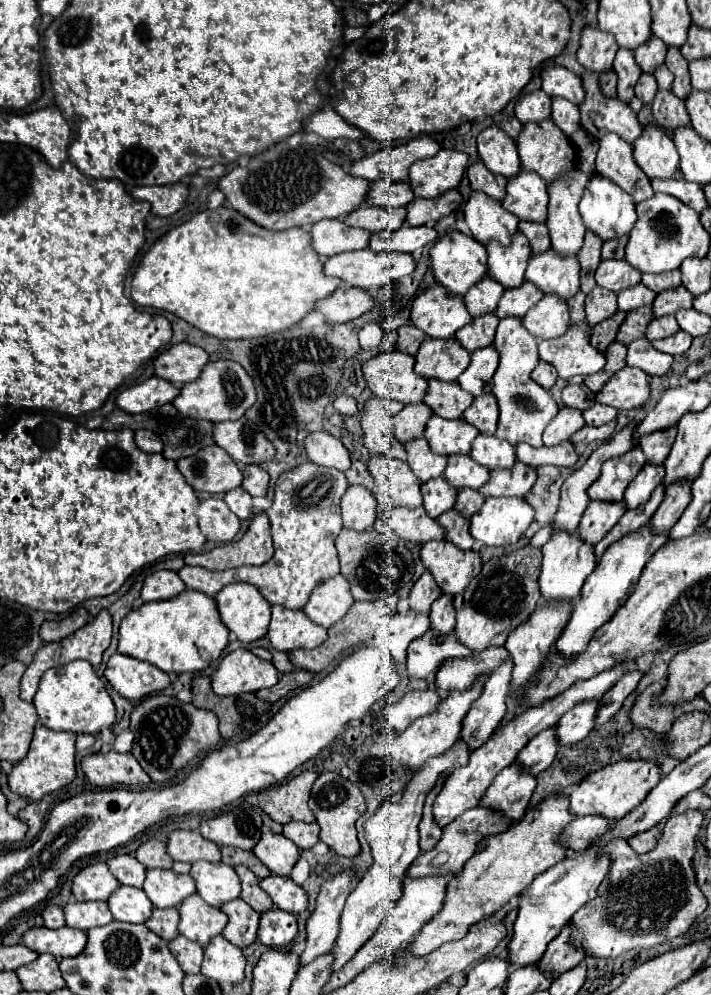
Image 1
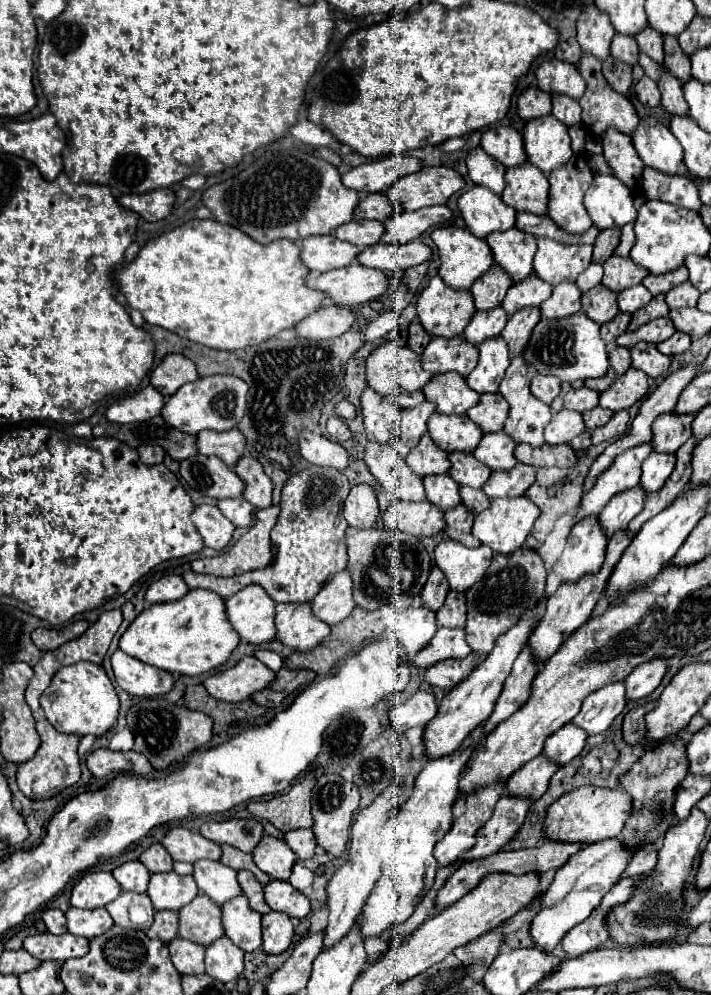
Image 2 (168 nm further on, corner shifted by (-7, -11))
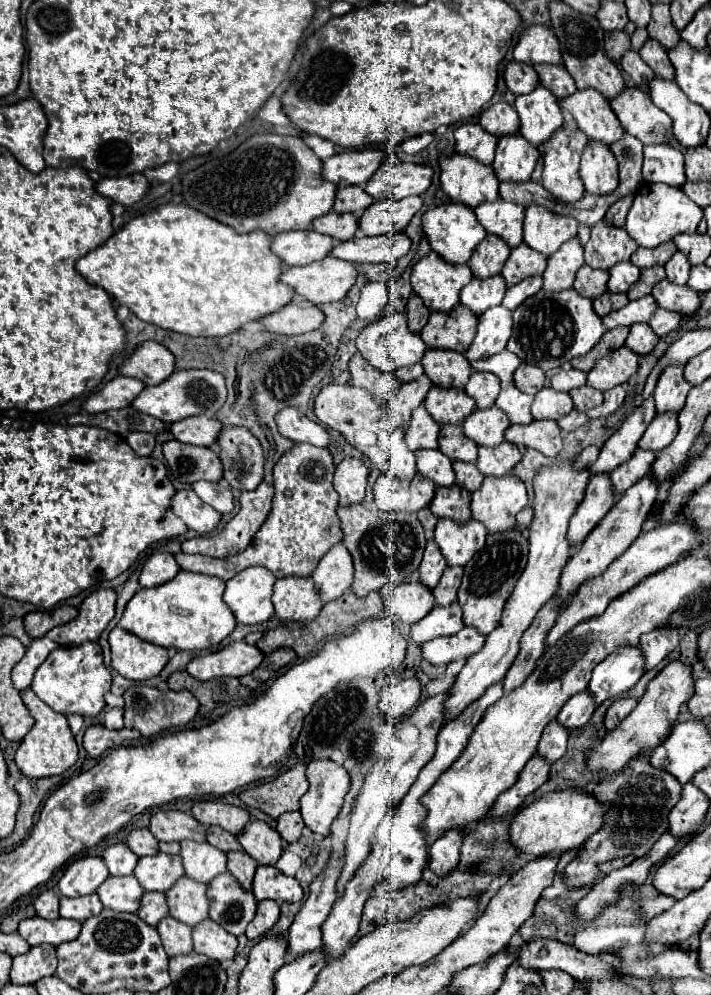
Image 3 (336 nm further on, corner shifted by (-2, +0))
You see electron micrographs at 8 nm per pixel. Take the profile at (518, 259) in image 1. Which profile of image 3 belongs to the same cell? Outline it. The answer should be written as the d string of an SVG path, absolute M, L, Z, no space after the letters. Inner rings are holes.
M496 200L494 204L480 204L476 210L478 222L484 226L488 234L502 238L510 248L516 248L522 242L522 222L524 222L524 206Z

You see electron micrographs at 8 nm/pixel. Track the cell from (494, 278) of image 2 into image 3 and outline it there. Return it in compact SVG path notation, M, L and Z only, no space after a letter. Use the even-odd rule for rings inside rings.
M488 236L478 246L478 252L474 252L468 266L474 274L474 278L486 280L486 278L498 276L502 272L508 256L510 256L510 248L506 248L506 244L502 244L502 240L498 240L496 236Z

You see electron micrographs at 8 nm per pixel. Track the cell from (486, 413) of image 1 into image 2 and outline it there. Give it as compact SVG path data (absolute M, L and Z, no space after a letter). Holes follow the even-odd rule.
M499 393L481 395L479 403L467 411L467 415L469 415L485 433L503 429L503 423L505 423L505 419L507 419L507 413L509 413L509 403L507 403Z

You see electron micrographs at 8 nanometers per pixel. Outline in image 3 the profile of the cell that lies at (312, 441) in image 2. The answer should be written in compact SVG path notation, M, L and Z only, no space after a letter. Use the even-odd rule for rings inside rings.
M284 408L278 412L276 418L278 430L282 436L290 438L292 442L306 442L318 448L330 446L330 434L318 422L312 422L308 416L298 416L298 408Z

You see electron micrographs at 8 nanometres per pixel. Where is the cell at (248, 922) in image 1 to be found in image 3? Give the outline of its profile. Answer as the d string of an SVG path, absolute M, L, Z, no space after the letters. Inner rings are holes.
M224 872L208 884L208 896L212 898L210 918L234 936L244 934L256 914L254 894L246 892L230 872Z

